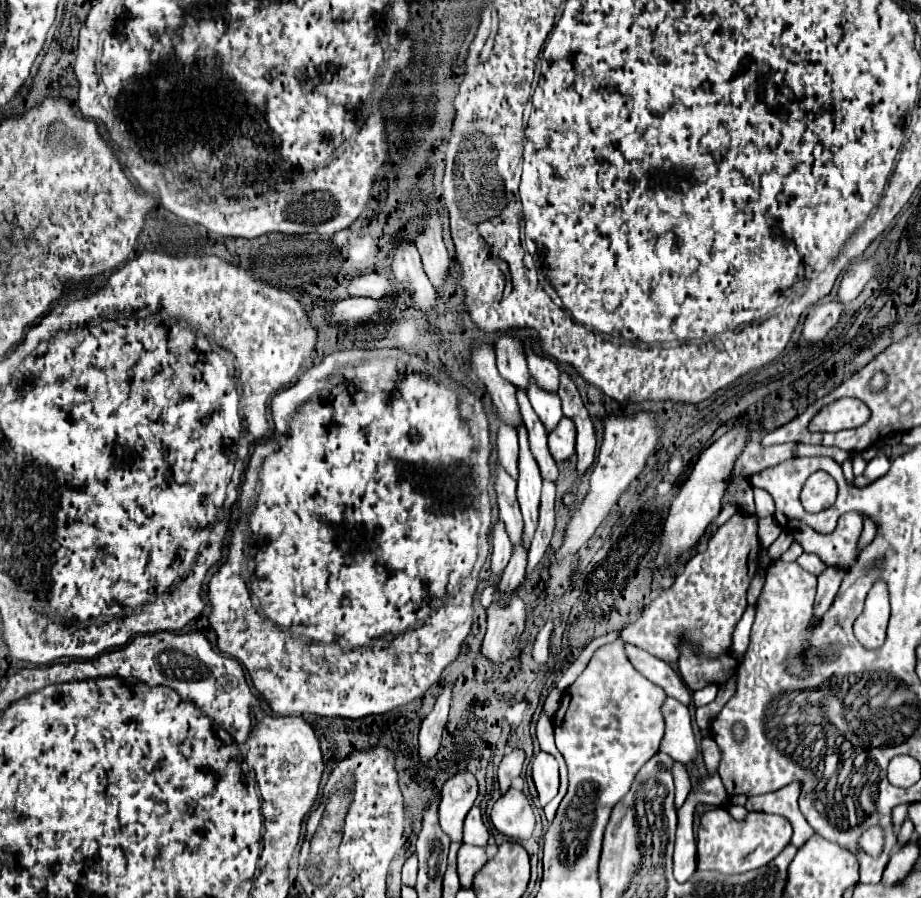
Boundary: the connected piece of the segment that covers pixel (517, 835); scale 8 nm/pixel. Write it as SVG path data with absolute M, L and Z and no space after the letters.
M508 789L508 793L494 803L490 819L494 827L512 841L526 841L534 835L536 819L532 805L526 795L516 789Z

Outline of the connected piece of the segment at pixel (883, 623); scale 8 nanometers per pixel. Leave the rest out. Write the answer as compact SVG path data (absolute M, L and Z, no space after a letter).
M874 583L866 597L866 607L862 615L854 621L854 635L866 649L878 649L886 641L888 629L888 589L880 591L880 585Z

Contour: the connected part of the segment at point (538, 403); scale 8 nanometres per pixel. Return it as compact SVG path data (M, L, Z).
M530 377L530 383L528 383L528 399L530 399L536 415L544 423L546 431L552 431L552 427L556 427L556 421L562 419L562 409L560 409L560 397L558 397L558 393L542 389L536 383L536 379Z

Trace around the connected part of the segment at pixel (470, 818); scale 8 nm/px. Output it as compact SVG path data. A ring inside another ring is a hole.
M472 807L466 815L466 821L464 821L464 843L468 845L478 845L478 847L486 847L488 843L488 829L486 825L482 823L482 813L478 807Z

